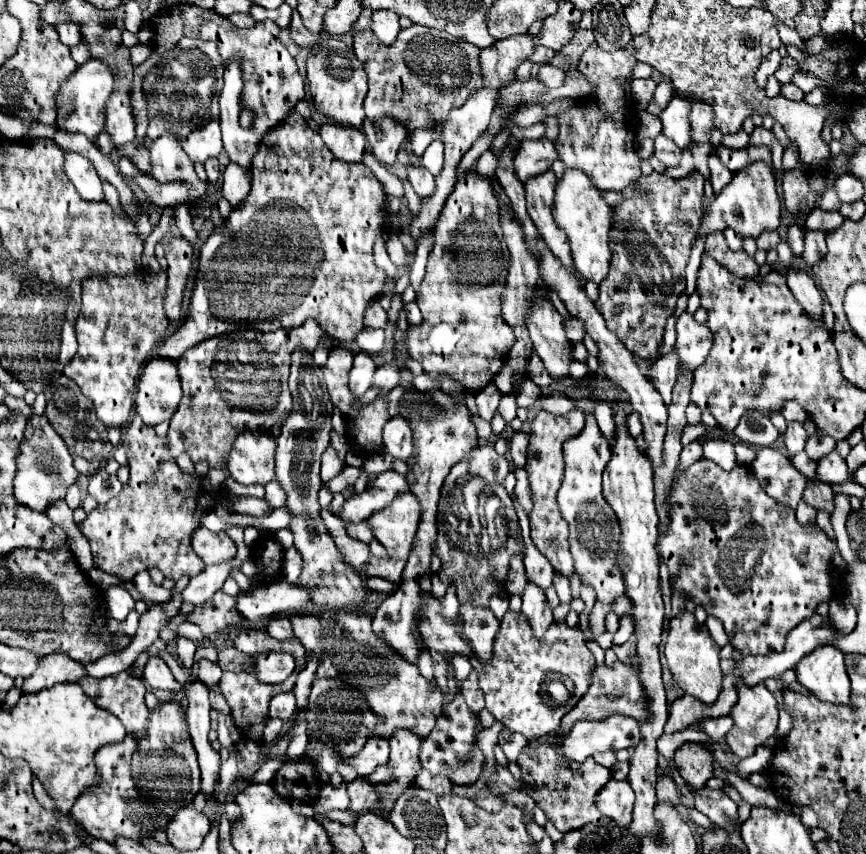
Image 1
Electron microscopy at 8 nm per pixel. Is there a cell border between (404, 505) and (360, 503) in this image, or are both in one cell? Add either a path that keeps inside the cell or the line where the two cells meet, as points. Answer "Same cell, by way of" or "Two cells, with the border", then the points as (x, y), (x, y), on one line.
Two cells, with the border (369, 519), (375, 512), (392, 504), (397, 496), (405, 495), (410, 491)

